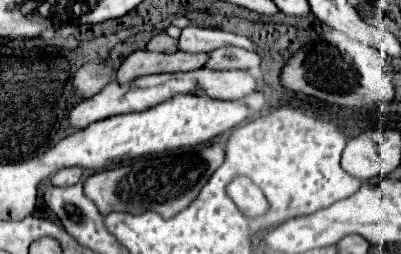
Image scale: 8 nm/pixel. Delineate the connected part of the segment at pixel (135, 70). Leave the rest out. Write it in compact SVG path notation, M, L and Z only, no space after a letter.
M149 50L133 52L117 70L117 80L121 84L145 76L145 74L163 74L163 72L189 72L197 70L207 62L207 54L155 54Z

